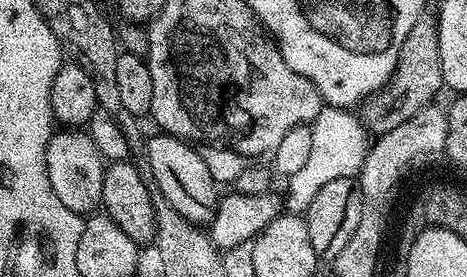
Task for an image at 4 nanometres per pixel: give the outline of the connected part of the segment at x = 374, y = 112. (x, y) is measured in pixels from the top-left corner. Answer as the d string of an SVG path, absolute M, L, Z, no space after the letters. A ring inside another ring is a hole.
M440 29L435 30L435 53L429 55L411 55L411 61L405 61L405 55L399 55L395 73L378 93L372 94L362 102L360 118L368 132L380 135L395 129L397 125L413 117L420 110L430 106L437 93L444 88L441 71Z

